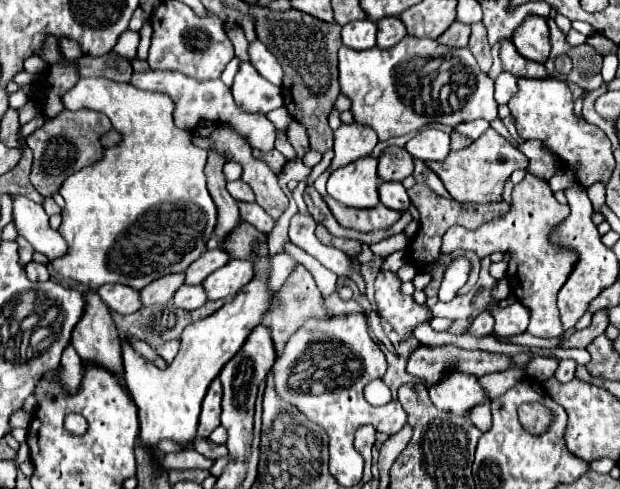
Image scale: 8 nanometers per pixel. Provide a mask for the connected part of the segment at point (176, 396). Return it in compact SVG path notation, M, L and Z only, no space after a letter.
M265 242L253 244L253 280L243 286L237 296L219 308L219 312L211 314L207 320L197 320L195 324L189 324L183 330L183 342L179 348L179 354L175 356L173 364L169 364L167 370L157 370L151 362L141 358L131 340L121 334L121 352L123 352L123 366L125 366L125 384L131 392L131 398L139 410L139 422L141 422L141 444L153 446L159 444L163 438L171 438L175 442L187 442L195 438L197 424L199 424L199 408L207 394L209 384L213 378L219 376L221 368L241 350L241 346L247 342L253 328L261 324L261 318L269 312L275 290L267 286L269 280L269 248Z

